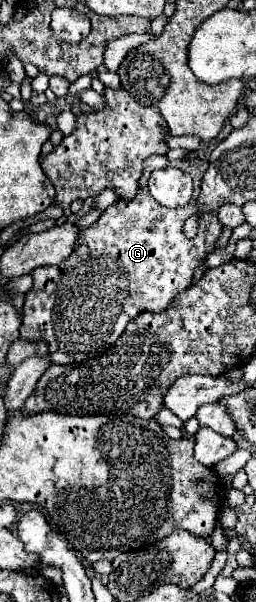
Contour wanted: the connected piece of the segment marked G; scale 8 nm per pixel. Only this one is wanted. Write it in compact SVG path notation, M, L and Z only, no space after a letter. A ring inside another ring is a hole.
M154 155L146 159L142 177L140 177L140 189L132 201L118 201L110 205L100 219L84 229L78 235L78 241L74 245L74 253L62 261L62 265L44 265L34 269L32 279L34 287L26 293L24 301L24 319L20 327L22 339L46 339L50 347L50 359L56 365L70 365L80 363L84 359L90 359L102 351L106 351L124 331L130 319L140 315L142 311L156 311L160 313L170 305L170 301L178 295L178 291L184 291L192 283L194 269L206 259L206 255L214 249L216 241L222 235L222 223L218 221L216 213L204 213L200 215L200 225L196 237L188 239L182 231L184 221L190 215L198 213L198 193L200 193L200 181L208 169L208 161L204 159L184 159L184 161L170 161L162 155ZM156 167L182 167L182 171L190 173L194 177L194 195L192 201L182 209L166 209L156 199L152 199L148 191L148 177Z

